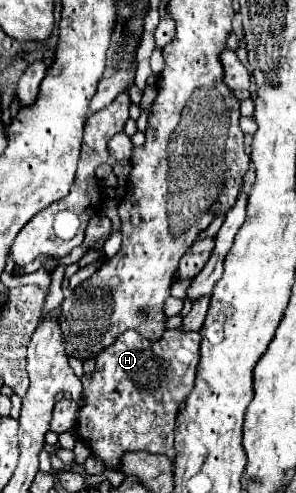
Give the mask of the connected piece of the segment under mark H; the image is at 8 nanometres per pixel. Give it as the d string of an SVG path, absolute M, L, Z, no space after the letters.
M181 327L167 329L159 341L149 341L137 331L125 331L121 333L121 337L117 337L113 345L105 347L95 357L95 371L81 375L83 405L77 413L75 435L83 443L87 443L97 459L103 461L105 469L117 471L117 465L121 465L121 453L129 451L161 453L169 459L175 457L175 413L185 403L185 397L189 397L189 389L193 389L199 361L199 345L201 335L197 331L185 331Z

